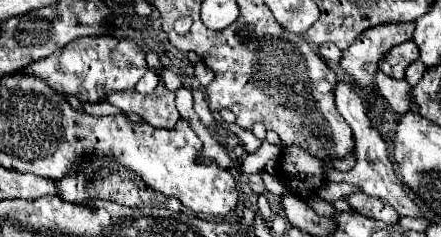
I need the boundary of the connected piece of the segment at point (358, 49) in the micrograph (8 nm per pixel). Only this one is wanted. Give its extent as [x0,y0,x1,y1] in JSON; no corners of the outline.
[341,23,415,129]

